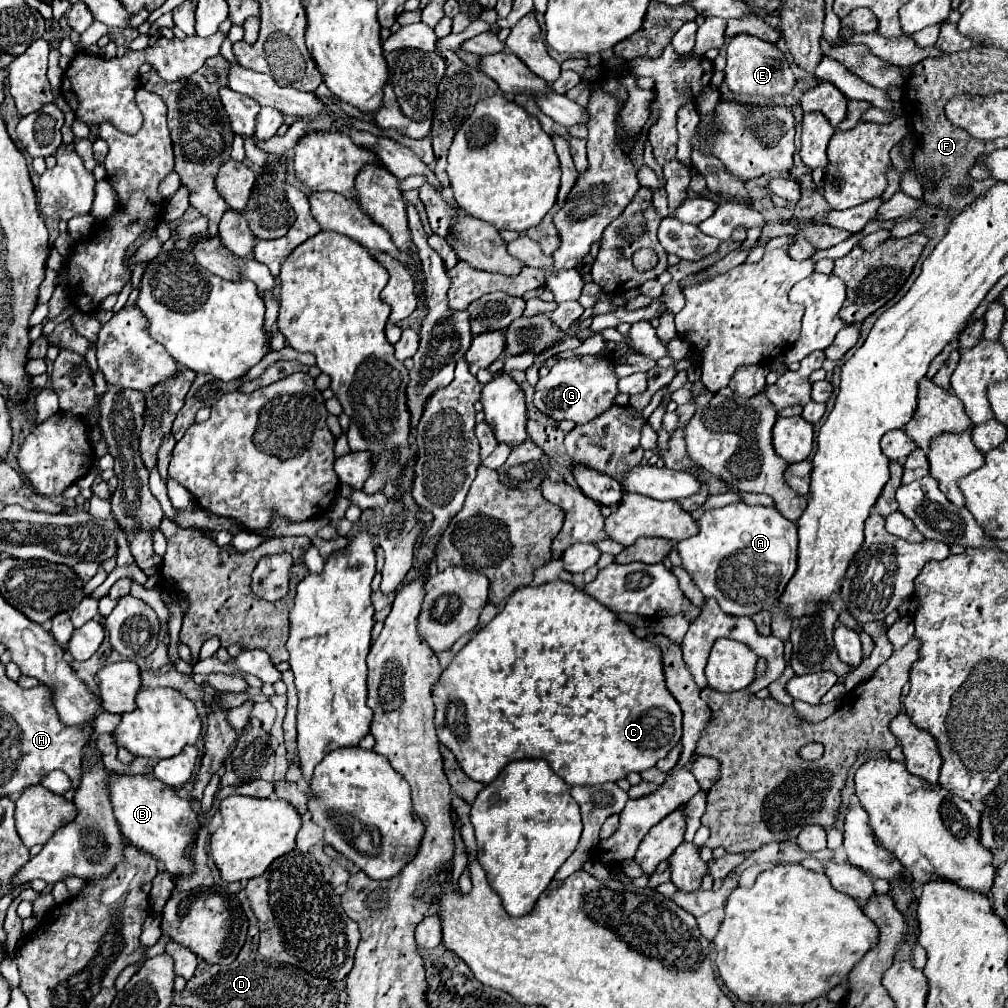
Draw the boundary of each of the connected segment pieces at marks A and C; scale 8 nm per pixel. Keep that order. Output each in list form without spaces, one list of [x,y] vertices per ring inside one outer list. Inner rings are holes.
[[[727,504],[703,512],[699,534],[677,542],[683,568],[705,598],[715,598],[723,612],[753,616],[777,604],[797,568],[797,526],[783,518],[775,506]]]
[[[555,580],[543,586],[527,586],[515,590],[505,608],[481,630],[477,636],[453,658],[453,662],[445,668],[439,682],[433,686],[433,700],[435,700],[435,726],[437,736],[443,746],[447,746],[455,758],[459,760],[463,772],[479,782],[493,782],[501,770],[517,758],[545,758],[557,776],[565,780],[569,786],[595,786],[605,782],[617,782],[631,772],[643,772],[657,764],[657,760],[665,758],[681,740],[681,718],[683,712],[677,700],[665,690],[665,674],[661,666],[661,648],[653,646],[647,640],[637,638],[631,628],[619,620],[611,610],[601,606],[593,596],[577,590],[571,582]]]

